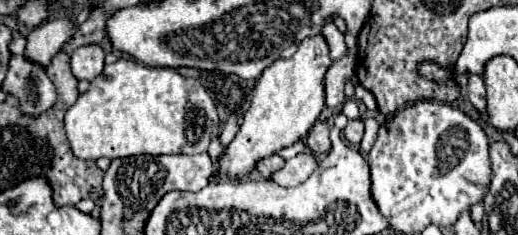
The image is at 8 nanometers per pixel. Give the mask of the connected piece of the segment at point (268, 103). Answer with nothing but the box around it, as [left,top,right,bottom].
[217,35,329,179]

